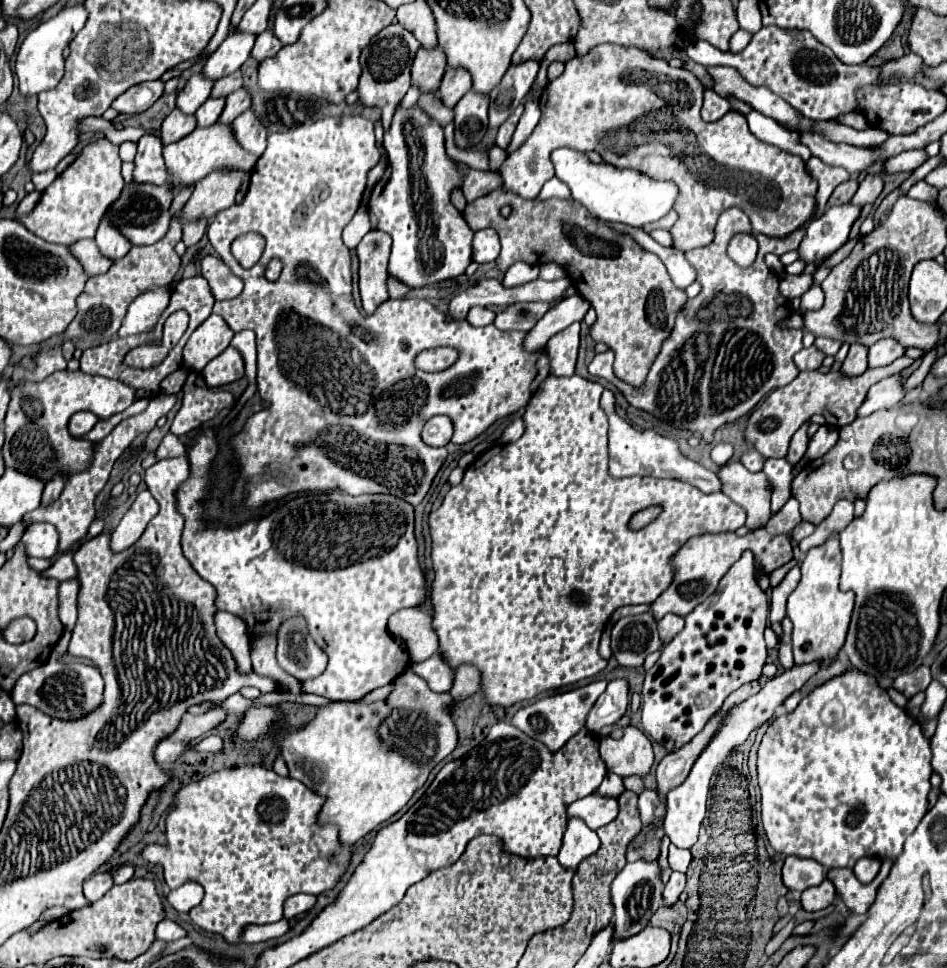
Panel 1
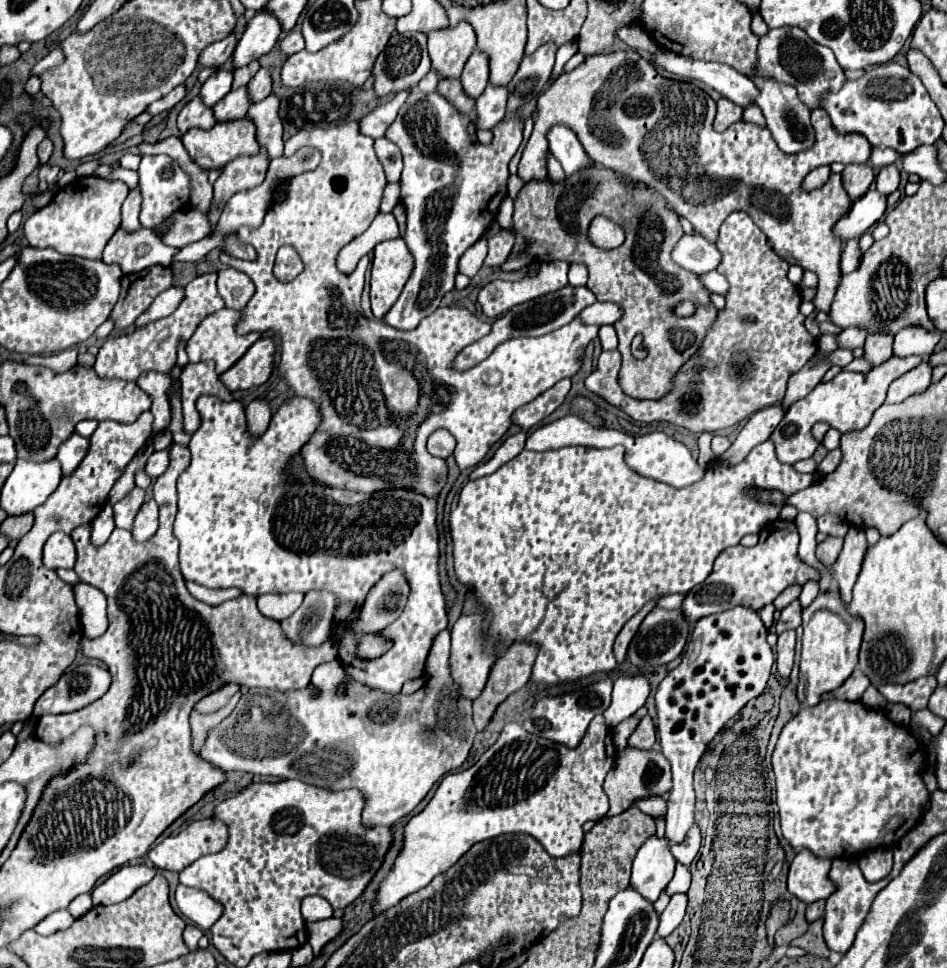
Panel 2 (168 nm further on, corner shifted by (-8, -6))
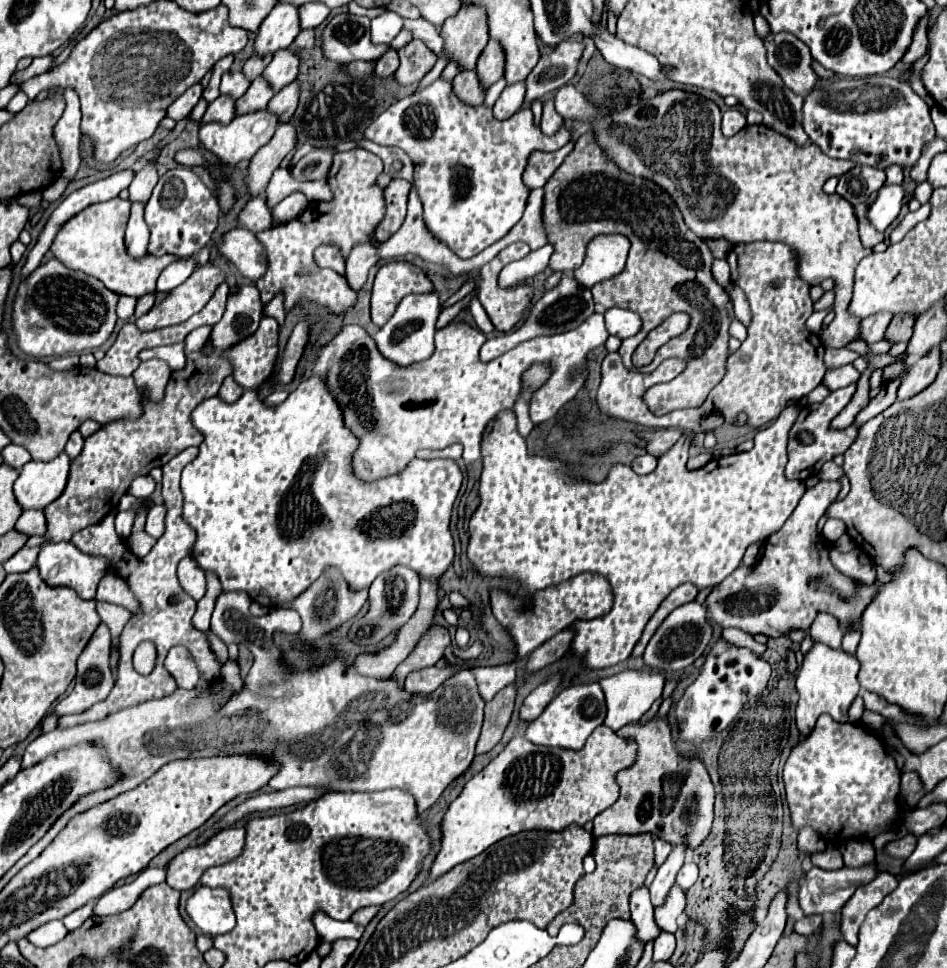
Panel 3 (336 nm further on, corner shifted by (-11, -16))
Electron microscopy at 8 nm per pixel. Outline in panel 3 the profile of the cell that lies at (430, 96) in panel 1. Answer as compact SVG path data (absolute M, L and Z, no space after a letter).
M461 70L453 78L453 90L465 104L471 104L471 106L481 106L487 92L481 86L481 80L475 70Z

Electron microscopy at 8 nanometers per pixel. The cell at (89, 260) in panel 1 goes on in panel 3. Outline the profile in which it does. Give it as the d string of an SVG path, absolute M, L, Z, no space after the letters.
M131 204L131 216L129 216L129 226L125 234L125 244L127 250L133 258L143 258L147 254L147 244L149 244L149 228L143 220L143 210L145 204Z

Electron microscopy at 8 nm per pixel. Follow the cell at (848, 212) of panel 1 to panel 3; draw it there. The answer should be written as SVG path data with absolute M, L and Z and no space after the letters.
M895 184L883 186L877 192L877 198L871 204L869 214L867 214L871 224L875 224L877 230L885 232L891 226L891 222L899 216L899 210L903 206L903 198L905 198L903 186L895 186Z

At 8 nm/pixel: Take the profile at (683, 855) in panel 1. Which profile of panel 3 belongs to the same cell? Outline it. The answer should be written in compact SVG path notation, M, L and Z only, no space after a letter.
M677 886L671 888L667 902L661 908L655 908L655 920L663 932L675 932L677 930L677 918L683 914L685 908L685 894Z

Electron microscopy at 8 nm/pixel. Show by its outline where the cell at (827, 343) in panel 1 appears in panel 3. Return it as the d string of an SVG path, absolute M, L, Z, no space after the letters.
M879 312L875 316L867 316L861 324L861 336L867 344L875 344L883 338L889 322L891 322L891 312Z

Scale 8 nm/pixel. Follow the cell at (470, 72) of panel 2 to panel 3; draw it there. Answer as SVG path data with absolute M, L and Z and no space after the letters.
M489 40L485 50L481 52L477 60L477 74L487 88L503 78L503 48L499 48L495 40Z

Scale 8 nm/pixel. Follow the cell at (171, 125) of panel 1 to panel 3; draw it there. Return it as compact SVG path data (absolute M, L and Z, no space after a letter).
M219 96L215 102L211 102L207 106L207 112L205 112L201 124L207 124L207 122L229 124L233 118L235 118L235 98Z

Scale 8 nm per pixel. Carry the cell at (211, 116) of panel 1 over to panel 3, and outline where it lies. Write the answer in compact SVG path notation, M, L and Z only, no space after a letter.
M263 76L255 78L249 90L237 100L237 114L247 114L247 112L257 112L261 108L267 108L273 94L275 92L267 84L267 80L263 80Z

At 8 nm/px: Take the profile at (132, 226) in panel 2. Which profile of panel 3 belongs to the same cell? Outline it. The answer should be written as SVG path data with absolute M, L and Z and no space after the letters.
M153 158L145 168L141 168L141 170L135 174L135 178L133 178L131 186L129 186L129 194L131 194L129 200L131 200L131 202L143 202L143 204L145 204L145 202L149 200L155 184L157 184L157 180L159 180L155 162L157 162L157 158Z

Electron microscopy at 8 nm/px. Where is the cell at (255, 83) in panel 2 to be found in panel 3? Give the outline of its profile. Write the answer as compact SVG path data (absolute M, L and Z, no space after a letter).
M283 48L275 52L271 64L263 72L263 76L269 80L275 92L293 82L297 74L299 74L299 54L295 52L295 48Z

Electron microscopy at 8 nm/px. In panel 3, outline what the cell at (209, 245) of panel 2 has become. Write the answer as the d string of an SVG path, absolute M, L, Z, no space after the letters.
M121 198L87 206L77 216L73 216L67 224L63 224L63 228L59 230L51 246L51 252L67 268L81 270L89 276L99 278L111 292L119 296L141 298L149 292L155 292L155 282L163 272L163 268L167 268L173 260L179 260L179 258L145 256L143 260L133 260L133 256L127 254L127 246L125 246L125 226L129 218L129 208L131 208L131 202Z

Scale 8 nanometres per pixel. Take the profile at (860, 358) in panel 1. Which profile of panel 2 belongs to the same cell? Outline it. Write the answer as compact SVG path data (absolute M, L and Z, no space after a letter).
M874 334L866 338L864 344L864 360L870 362L872 366L884 364L892 356L892 338L886 334Z

